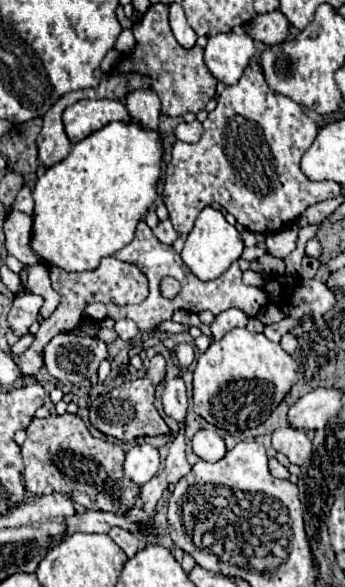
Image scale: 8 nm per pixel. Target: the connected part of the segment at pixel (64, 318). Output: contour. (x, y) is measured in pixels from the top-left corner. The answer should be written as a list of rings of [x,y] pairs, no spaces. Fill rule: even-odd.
[[[107,256],[101,258],[99,268],[95,268],[93,272],[65,272],[63,268],[57,266],[49,266],[49,274],[51,274],[51,284],[55,288],[55,292],[61,296],[61,304],[57,306],[55,314],[49,320],[43,320],[41,328],[34,335],[33,344],[17,358],[17,364],[23,372],[23,376],[37,376],[39,370],[43,368],[43,356],[41,350],[51,341],[51,338],[59,332],[59,330],[73,330],[79,326],[81,314],[85,312],[83,308],[91,302],[103,302],[103,304],[117,304],[117,306],[127,306],[127,304],[139,304],[147,298],[147,276],[135,266],[135,264],[127,264],[117,260],[115,256]]]

